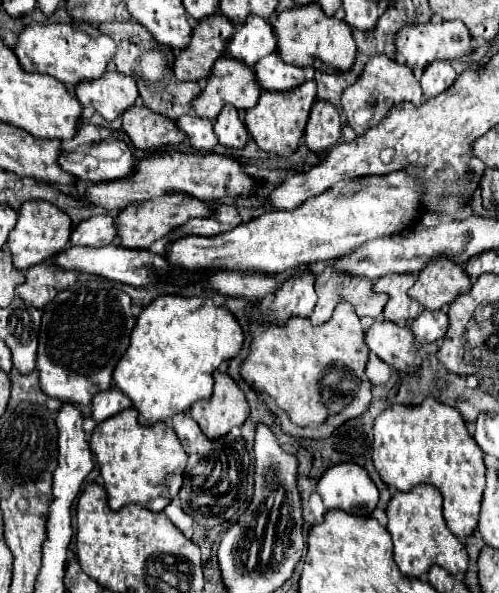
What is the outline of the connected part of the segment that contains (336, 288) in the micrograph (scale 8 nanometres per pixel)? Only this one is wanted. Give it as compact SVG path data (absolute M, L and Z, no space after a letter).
M325 267L317 275L317 305L313 309L313 315L309 317L315 325L325 323L337 301L343 297L347 299L359 317L379 317L383 313L385 303L389 301L385 293L373 291L375 281L367 277L355 277L349 273L335 271L333 267Z

